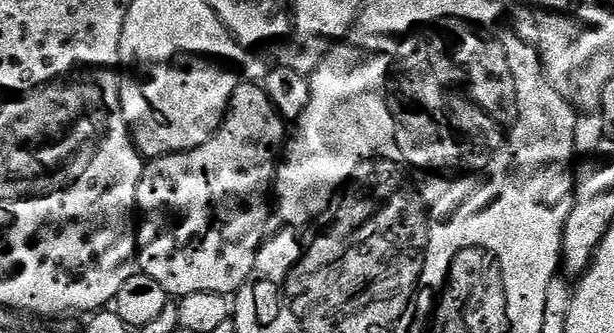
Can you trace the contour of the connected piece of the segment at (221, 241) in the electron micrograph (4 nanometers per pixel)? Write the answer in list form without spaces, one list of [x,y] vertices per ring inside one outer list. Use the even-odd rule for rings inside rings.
[[[250,80],[239,81],[232,92],[226,119],[207,142],[200,144],[200,148],[152,158],[142,167],[140,188],[136,192],[136,210],[140,215],[136,226],[136,266],[141,273],[152,276],[152,280],[175,299],[192,296],[192,292],[230,296],[241,290],[244,283],[251,281],[258,250],[266,240],[266,223],[272,213],[276,159],[283,153],[288,126],[261,85],[254,83],[253,86],[246,81]]]

